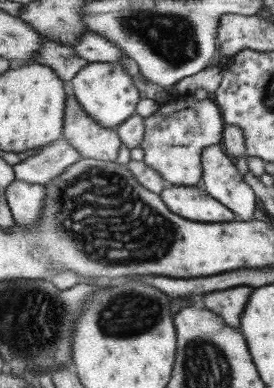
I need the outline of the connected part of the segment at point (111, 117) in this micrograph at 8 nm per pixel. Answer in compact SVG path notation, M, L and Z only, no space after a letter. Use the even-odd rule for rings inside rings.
M89 62L71 81L73 92L83 109L101 125L117 128L135 115L138 103L142 100L133 77L121 63Z

